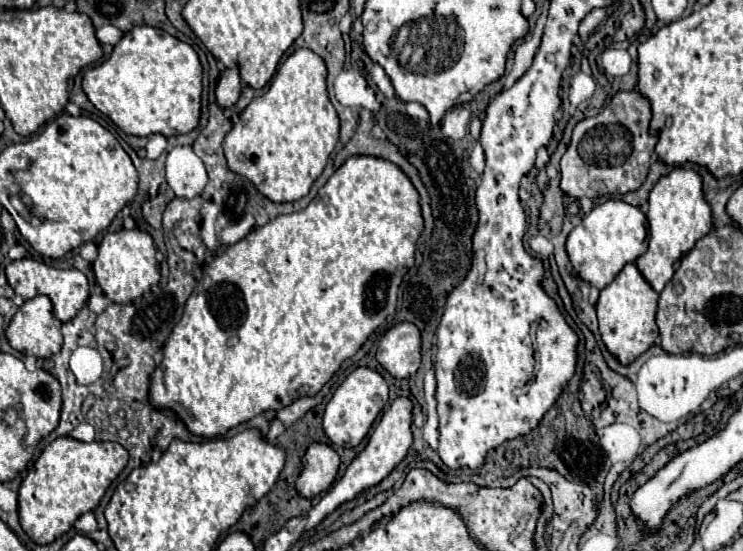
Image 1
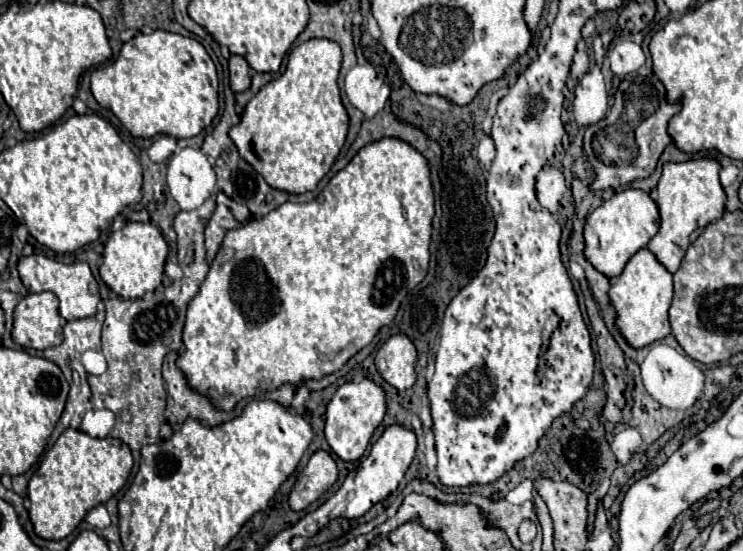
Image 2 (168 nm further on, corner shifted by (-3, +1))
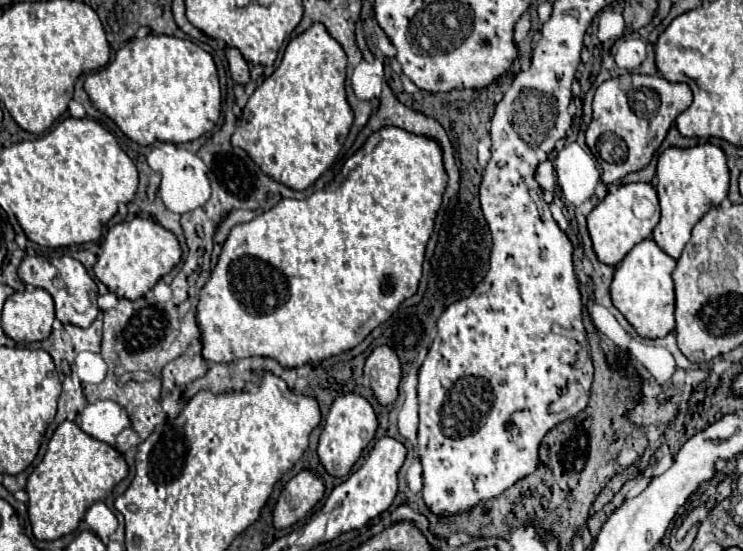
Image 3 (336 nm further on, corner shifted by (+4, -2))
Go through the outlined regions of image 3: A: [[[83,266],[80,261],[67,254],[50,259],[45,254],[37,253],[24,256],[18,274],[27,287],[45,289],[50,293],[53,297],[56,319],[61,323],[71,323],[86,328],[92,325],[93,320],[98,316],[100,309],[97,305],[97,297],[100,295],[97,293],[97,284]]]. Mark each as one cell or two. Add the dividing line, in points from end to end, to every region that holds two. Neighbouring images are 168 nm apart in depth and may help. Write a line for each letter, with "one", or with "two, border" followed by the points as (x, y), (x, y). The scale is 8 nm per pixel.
A: one

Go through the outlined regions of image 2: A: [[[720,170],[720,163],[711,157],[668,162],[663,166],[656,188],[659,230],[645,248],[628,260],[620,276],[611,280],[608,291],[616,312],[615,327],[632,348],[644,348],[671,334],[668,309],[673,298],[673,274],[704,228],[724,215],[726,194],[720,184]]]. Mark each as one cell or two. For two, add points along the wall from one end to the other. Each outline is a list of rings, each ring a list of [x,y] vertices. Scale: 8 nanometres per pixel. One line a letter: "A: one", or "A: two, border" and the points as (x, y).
A: two, border (645, 248), (659, 261), (672, 274)

